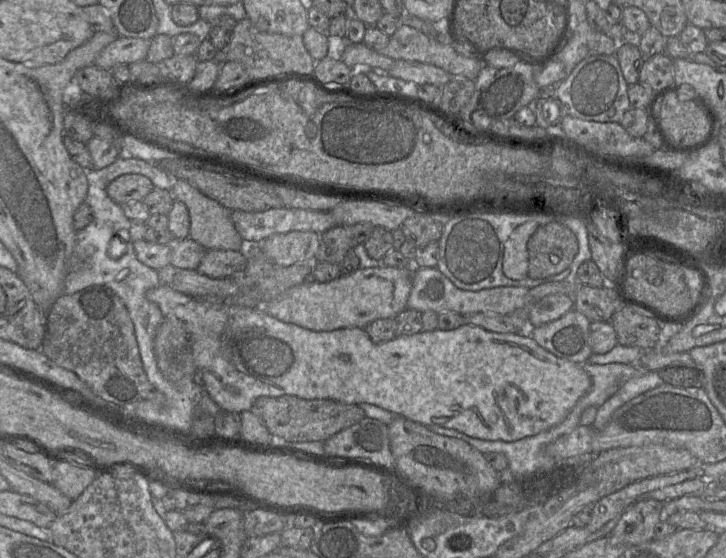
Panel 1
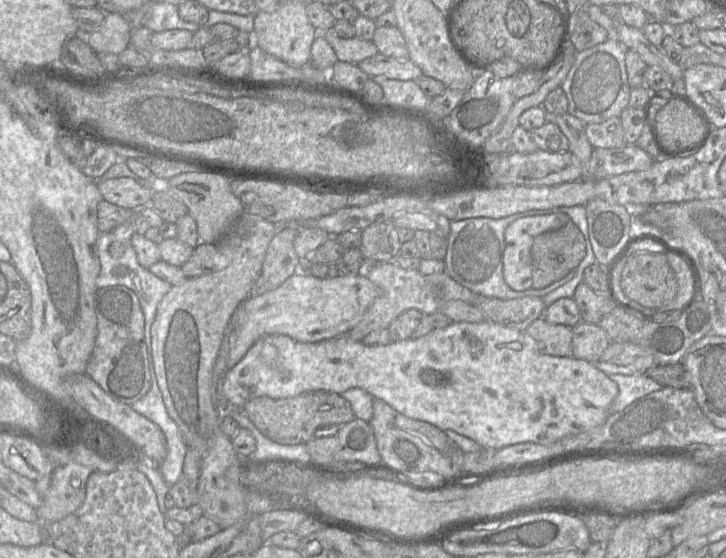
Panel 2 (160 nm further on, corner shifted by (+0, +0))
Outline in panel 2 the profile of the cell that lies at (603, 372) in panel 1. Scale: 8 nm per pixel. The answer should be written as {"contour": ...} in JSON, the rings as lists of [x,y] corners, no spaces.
{"contour":[[[644,373],[634,375],[607,375],[618,386],[618,394],[610,405],[609,415],[625,409],[637,399],[661,390],[663,387]]]}

